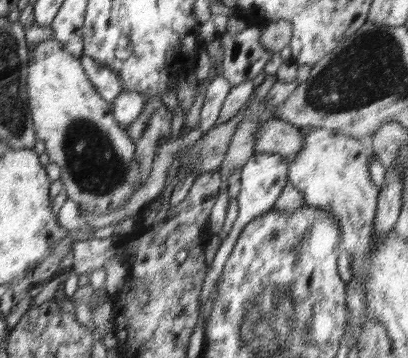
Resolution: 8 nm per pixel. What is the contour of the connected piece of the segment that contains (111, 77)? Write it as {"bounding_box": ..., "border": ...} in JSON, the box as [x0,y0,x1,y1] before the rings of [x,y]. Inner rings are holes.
{"bounding_box":[79,54,123,103],"border":[[[84,54],[79,60],[82,68],[86,70],[86,76],[94,83],[94,87],[102,95],[103,100],[112,103],[116,96],[119,96],[123,91],[122,84],[119,83],[113,69],[102,67],[93,58]]]}

